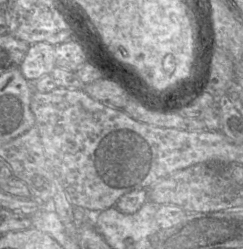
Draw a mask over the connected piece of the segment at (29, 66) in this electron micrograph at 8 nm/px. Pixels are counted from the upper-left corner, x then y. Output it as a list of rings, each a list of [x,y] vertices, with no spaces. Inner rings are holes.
[[[47,42],[29,45],[29,49],[19,65],[20,72],[28,81],[35,81],[41,76],[51,73],[55,67],[54,47]]]

